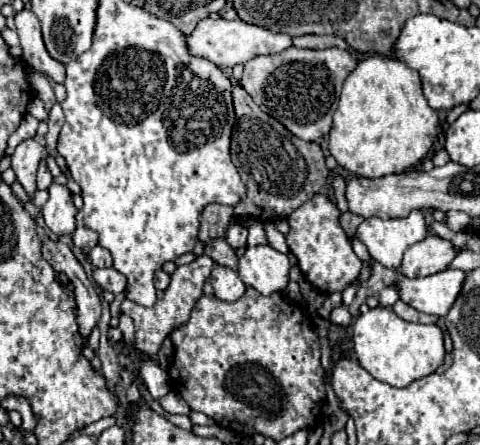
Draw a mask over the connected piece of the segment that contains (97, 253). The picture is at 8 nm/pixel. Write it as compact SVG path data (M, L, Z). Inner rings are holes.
M96 245L92 251L90 251L90 261L94 267L112 267L112 255L110 251L104 251L104 247Z

